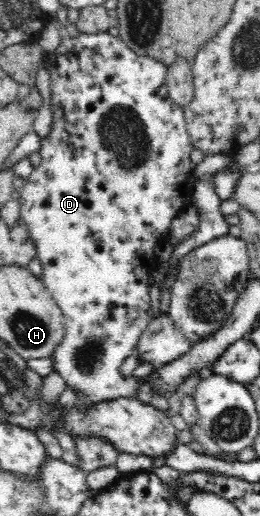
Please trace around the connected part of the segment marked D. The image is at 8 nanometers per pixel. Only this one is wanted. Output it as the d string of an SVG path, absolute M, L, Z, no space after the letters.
M108 31L101 33L79 33L75 38L71 38L65 33L59 47L53 51L53 67L51 68L50 79L52 82L52 104L54 105L54 122L52 122L51 132L41 141L40 155L41 161L26 179L26 184L18 191L20 217L26 225L28 233L36 247L36 256L42 265L40 280L51 291L56 305L62 311L64 317L64 336L60 344L50 356L52 359L52 373L60 375L66 383L66 388L71 389L77 395L77 403L74 407L85 413L90 407L109 400L119 398L137 399L138 393L143 386L155 389L153 373L146 377L136 377L133 373L127 376L120 373L122 362L128 357L136 354L139 338L150 321L154 319L154 314L150 309L150 296L148 295L148 278L152 270L158 267L154 252L156 246L162 239L162 234L169 231L172 220L180 212L194 203L193 183L190 182L190 170L194 163L190 158L193 148L189 134L187 133L186 116L180 105L174 103L168 97L166 88L167 66L150 56L142 56L134 52L120 38L112 36Z

